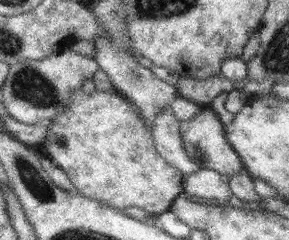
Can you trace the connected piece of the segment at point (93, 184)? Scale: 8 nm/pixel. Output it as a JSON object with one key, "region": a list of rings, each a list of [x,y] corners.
{"region":[[[82,89],[72,91],[72,97],[70,97],[70,103],[68,104],[69,107],[63,113],[60,113],[60,115],[52,119],[52,121],[47,122],[48,134],[46,135],[43,144],[39,147],[39,149],[44,155],[46,155],[46,157],[50,158],[54,163],[56,163],[60,169],[64,170],[64,173],[68,176],[68,178],[70,178],[75,191],[94,200],[104,200],[104,202],[108,202],[108,204],[112,204],[117,208],[138,207],[138,209],[142,209],[142,211],[146,211],[146,213],[151,214],[168,212],[168,208],[170,208],[172,200],[174,200],[174,198],[176,198],[176,196],[183,191],[182,185],[184,176],[176,169],[176,167],[168,165],[168,163],[162,159],[162,155],[160,155],[159,151],[155,148],[151,131],[141,119],[140,115],[138,115],[136,107],[128,102],[123,95],[118,94],[115,91],[96,90],[91,94],[87,94],[86,92],[82,91]]]}

